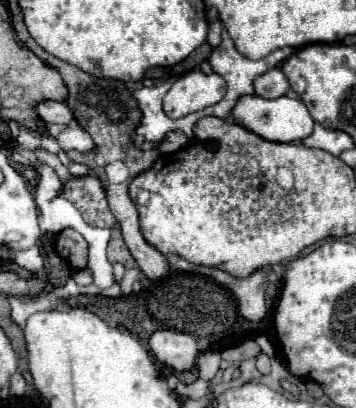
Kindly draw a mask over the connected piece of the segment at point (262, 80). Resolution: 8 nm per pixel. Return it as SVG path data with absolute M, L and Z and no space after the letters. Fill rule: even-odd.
M271 69L263 75L259 75L253 81L253 87L255 87L255 95L259 95L263 99L277 99L289 91L287 77L283 75L281 69Z

